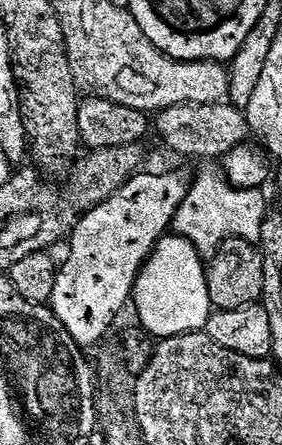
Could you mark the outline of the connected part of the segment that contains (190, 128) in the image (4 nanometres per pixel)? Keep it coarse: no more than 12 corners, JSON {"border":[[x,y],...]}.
{"border":[[228,101],[160,111],[155,134],[181,158],[246,145],[244,110]]}

